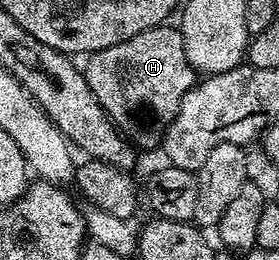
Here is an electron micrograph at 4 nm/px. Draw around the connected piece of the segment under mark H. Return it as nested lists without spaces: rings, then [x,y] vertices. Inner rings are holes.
[[[174,24],[148,28],[124,44],[98,50],[85,62],[88,88],[119,132],[142,152],[163,141],[176,112],[180,112],[182,97],[196,85],[196,71],[186,55],[186,39]]]

